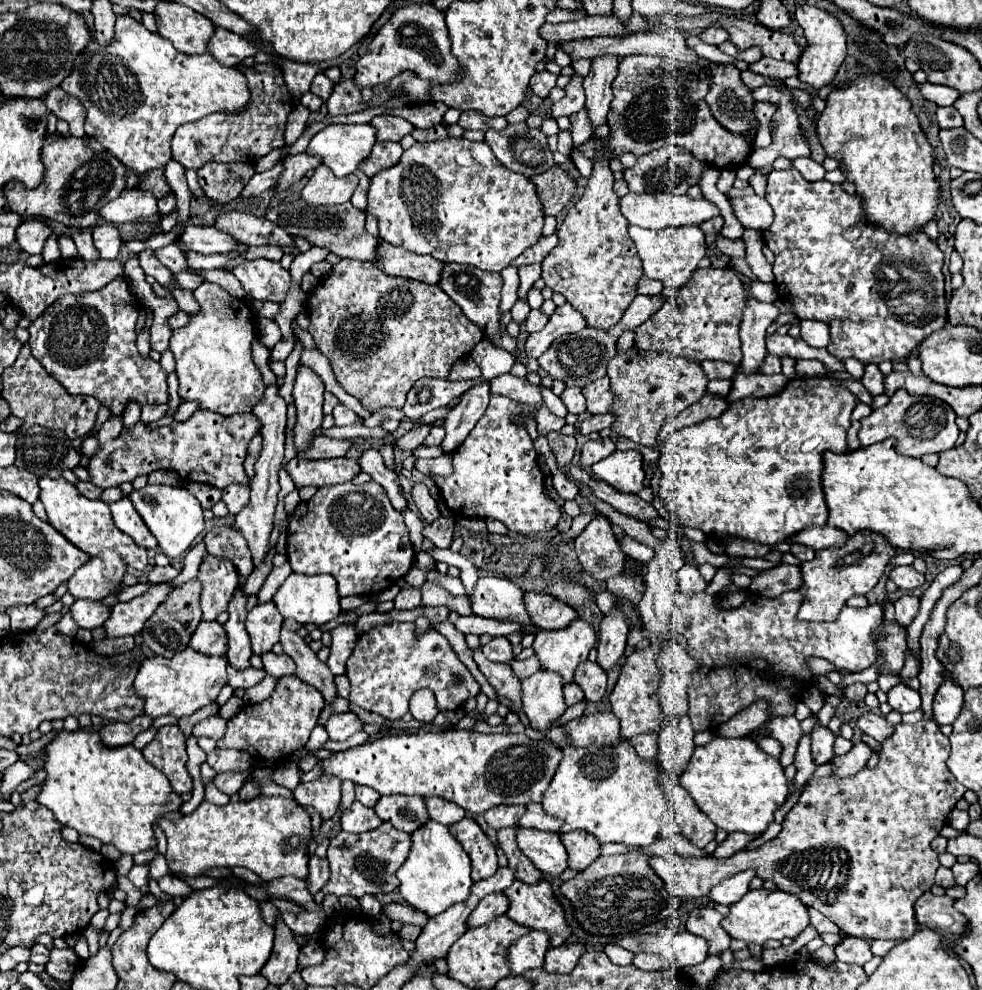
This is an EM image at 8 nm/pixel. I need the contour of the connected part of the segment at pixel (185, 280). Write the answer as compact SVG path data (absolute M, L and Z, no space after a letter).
M179 272L177 274L177 282L181 284L181 288L185 288L185 290L195 290L195 288L199 288L205 280L203 280L203 276L199 276L199 274L195 274L195 272Z

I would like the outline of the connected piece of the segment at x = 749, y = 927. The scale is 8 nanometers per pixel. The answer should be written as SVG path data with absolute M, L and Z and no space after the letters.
M749 890L739 902L729 906L731 912L723 920L723 928L729 932L731 938L743 940L743 942L755 942L763 944L767 940L783 940L783 938L795 938L799 932L803 932L809 926L809 910L807 906L789 892L783 890Z

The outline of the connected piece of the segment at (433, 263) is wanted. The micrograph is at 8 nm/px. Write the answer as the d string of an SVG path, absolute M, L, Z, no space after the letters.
M379 242L379 260L375 262L389 276L403 276L425 284L439 284L443 264L431 256L419 256L403 248Z

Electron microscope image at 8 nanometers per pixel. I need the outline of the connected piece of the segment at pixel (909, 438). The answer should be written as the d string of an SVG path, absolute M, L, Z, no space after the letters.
M897 390L889 404L883 408L877 408L871 412L871 416L861 420L859 440L863 446L871 446L875 442L883 442L887 438L897 438L899 446L897 450L905 456L921 458L925 454L937 454L943 450L949 450L955 446L955 440L959 436L959 428L955 424L957 414L941 400L931 396L911 396L905 390Z

